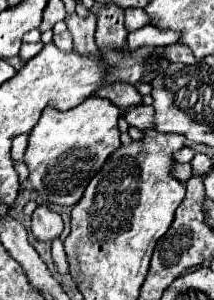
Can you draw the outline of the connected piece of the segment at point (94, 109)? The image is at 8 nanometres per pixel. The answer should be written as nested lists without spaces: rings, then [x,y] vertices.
[[[90,97],[70,111],[46,107],[40,121],[28,137],[26,165],[30,169],[30,183],[46,203],[76,205],[90,183],[102,169],[106,159],[120,147],[118,131],[120,109],[108,99]]]

